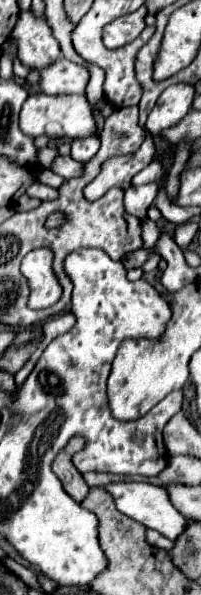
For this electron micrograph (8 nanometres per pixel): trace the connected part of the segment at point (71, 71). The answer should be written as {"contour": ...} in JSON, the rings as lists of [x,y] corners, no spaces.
{"contour":[[[59,56],[53,64],[41,70],[39,86],[47,94],[85,94],[89,82],[89,72],[69,62],[65,56]]]}

